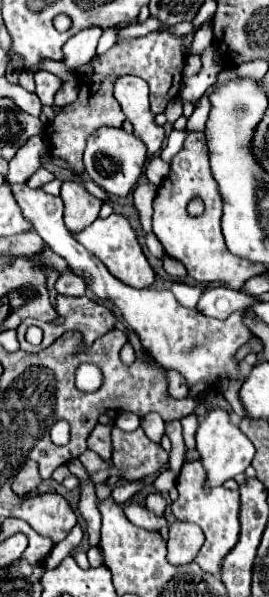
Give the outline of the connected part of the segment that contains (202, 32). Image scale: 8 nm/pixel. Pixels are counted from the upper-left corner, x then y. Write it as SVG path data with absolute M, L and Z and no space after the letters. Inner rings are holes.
M213 19L205 21L197 33L195 33L195 39L193 39L193 45L191 45L191 53L201 53L207 45L211 45L209 41L213 41Z

